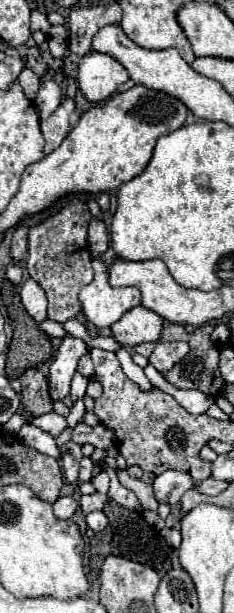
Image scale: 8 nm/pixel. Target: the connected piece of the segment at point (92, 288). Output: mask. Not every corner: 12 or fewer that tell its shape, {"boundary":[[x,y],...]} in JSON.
{"boundary":[[106,265],[80,291],[82,313],[96,327],[112,327],[140,305],[136,287],[112,287]]}

